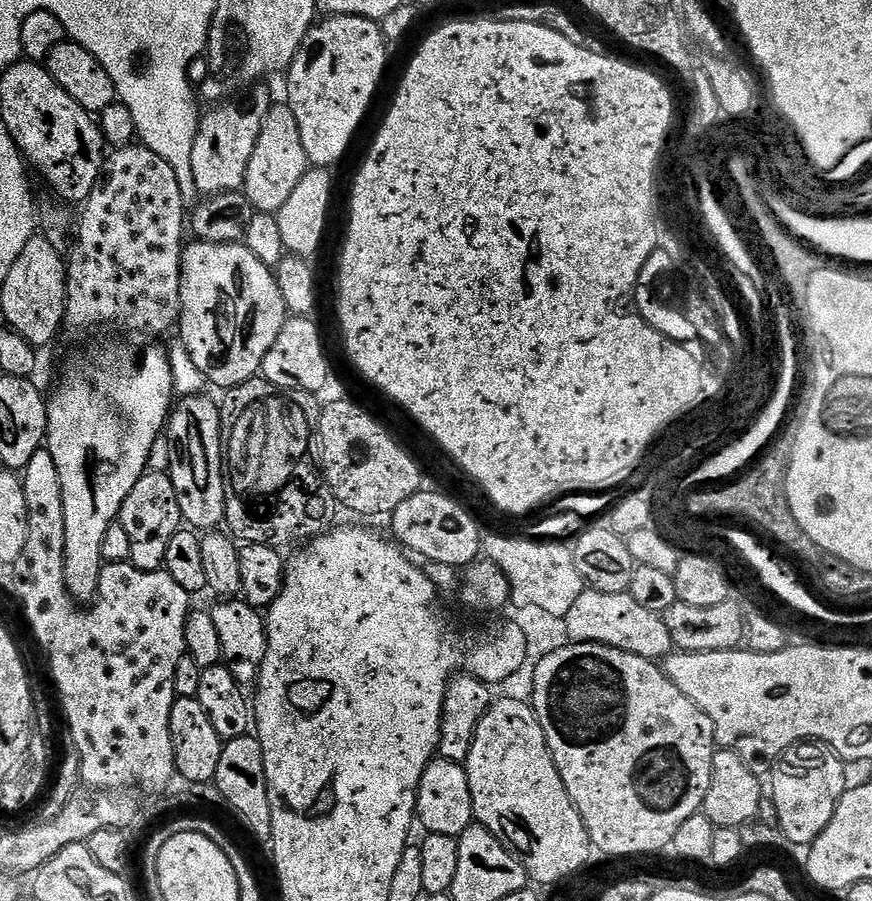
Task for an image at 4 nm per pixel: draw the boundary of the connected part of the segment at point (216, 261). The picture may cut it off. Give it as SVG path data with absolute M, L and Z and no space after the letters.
M196 240L181 251L178 340L186 346L186 350L190 350L190 358L194 358L209 385L217 384L220 390L227 390L245 384L247 380L257 379L264 367L266 354L270 354L270 346L274 346L288 319L290 313L282 298L282 290L278 290L275 271L254 258L243 242L215 244Z

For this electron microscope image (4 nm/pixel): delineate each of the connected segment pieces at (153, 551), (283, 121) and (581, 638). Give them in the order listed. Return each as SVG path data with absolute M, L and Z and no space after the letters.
M147 471L142 478L138 478L138 486L126 494L126 502L122 502L122 510L118 517L118 523L126 530L126 535L130 538L130 562L138 570L143 572L158 572L164 568L166 549L170 547L170 542L174 539L174 534L182 531L182 521L184 515L178 506L178 494L174 490L174 482L167 472Z
M276 102L269 108L266 118L262 122L261 133L258 134L257 145L250 157L249 168L246 170L242 191L252 203L253 209L257 212L277 213L281 206L290 198L294 186L302 182L305 172L309 171L308 155L302 150L302 134L298 134L298 118L289 110L287 103Z
M586 588L572 605L565 621L571 643L608 645L657 662L673 651L670 632L663 617L652 610L644 609L627 592L606 594Z

